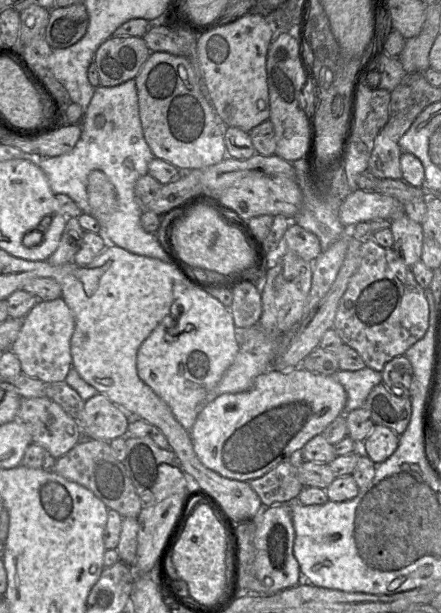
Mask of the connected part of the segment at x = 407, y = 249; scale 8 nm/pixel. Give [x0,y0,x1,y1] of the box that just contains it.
[390,215,424,268]

